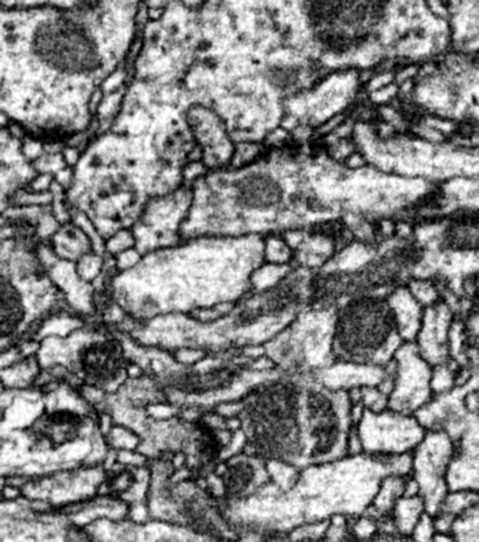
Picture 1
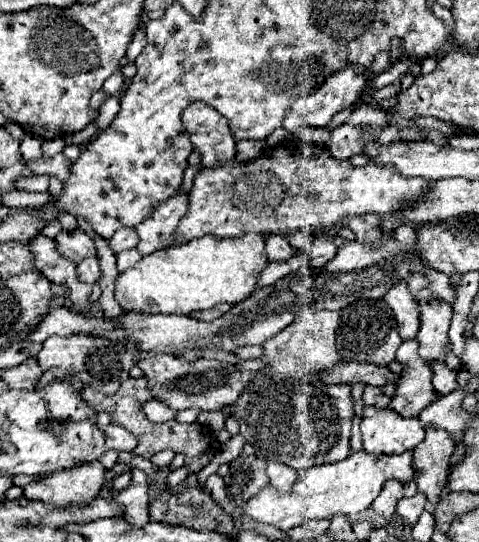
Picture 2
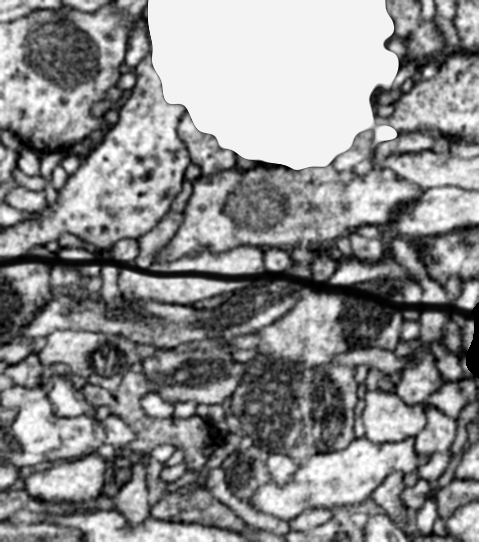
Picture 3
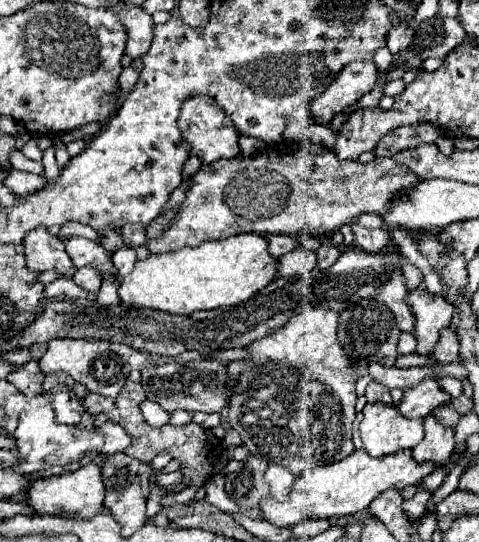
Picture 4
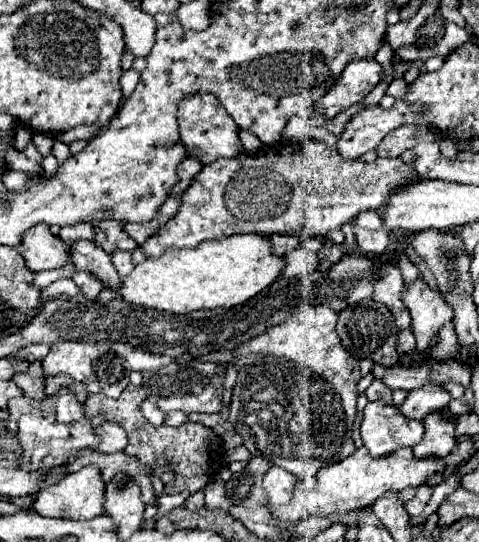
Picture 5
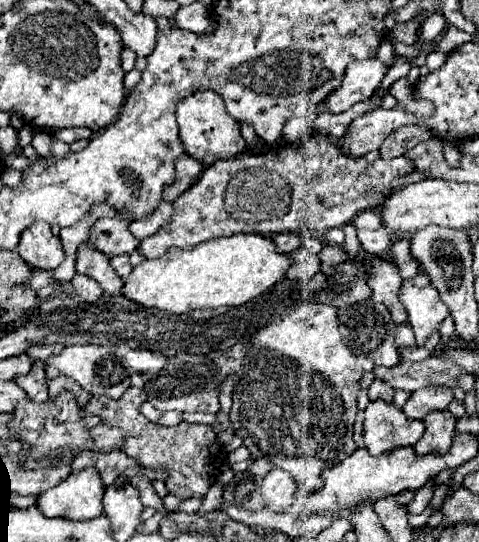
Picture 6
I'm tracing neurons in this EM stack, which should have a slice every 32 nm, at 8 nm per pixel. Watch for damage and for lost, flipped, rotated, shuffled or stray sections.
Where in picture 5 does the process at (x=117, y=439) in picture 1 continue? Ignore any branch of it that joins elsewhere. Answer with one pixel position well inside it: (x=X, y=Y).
(x=113, y=438)

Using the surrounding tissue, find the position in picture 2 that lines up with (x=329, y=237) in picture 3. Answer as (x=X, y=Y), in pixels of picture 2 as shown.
(x=331, y=224)

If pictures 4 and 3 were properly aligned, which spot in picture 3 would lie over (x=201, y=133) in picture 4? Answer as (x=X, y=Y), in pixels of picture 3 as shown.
(x=200, y=143)

